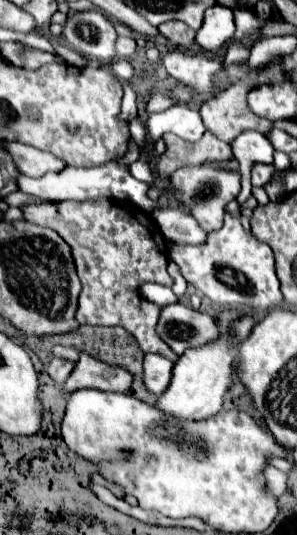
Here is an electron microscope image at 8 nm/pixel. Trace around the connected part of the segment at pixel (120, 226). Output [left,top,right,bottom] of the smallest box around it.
[20,198,178,362]

